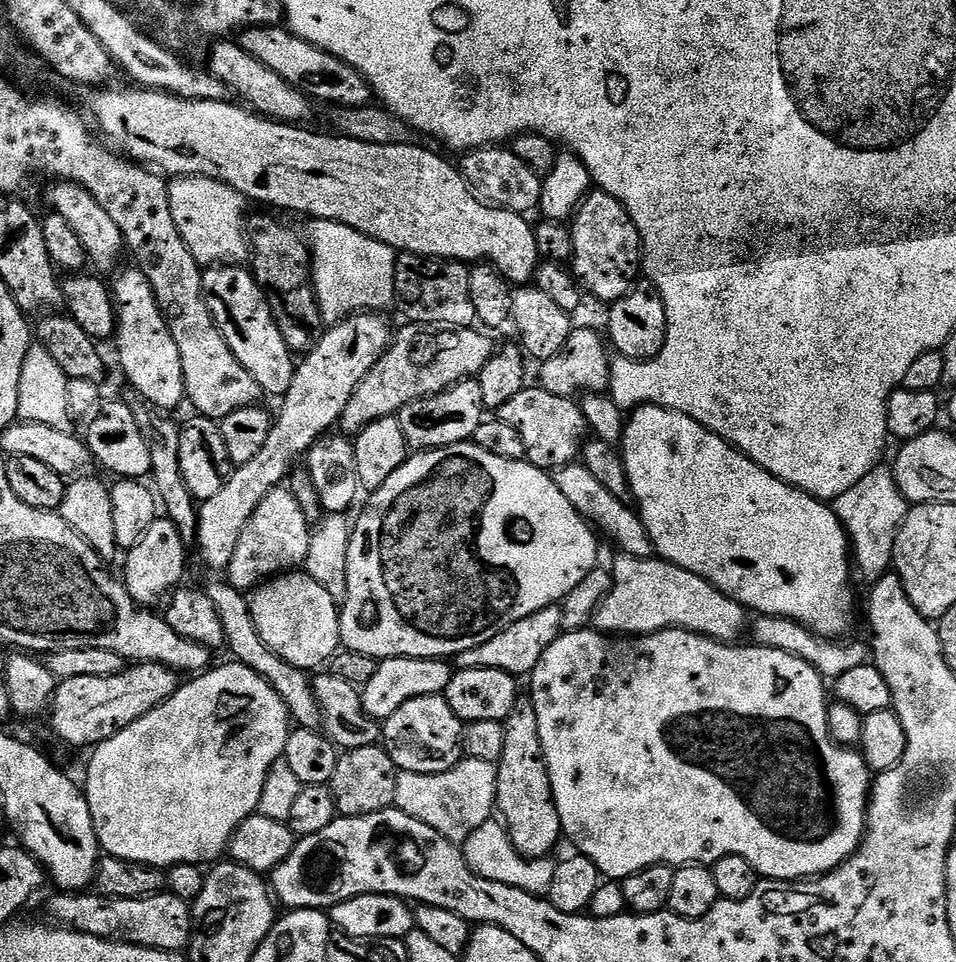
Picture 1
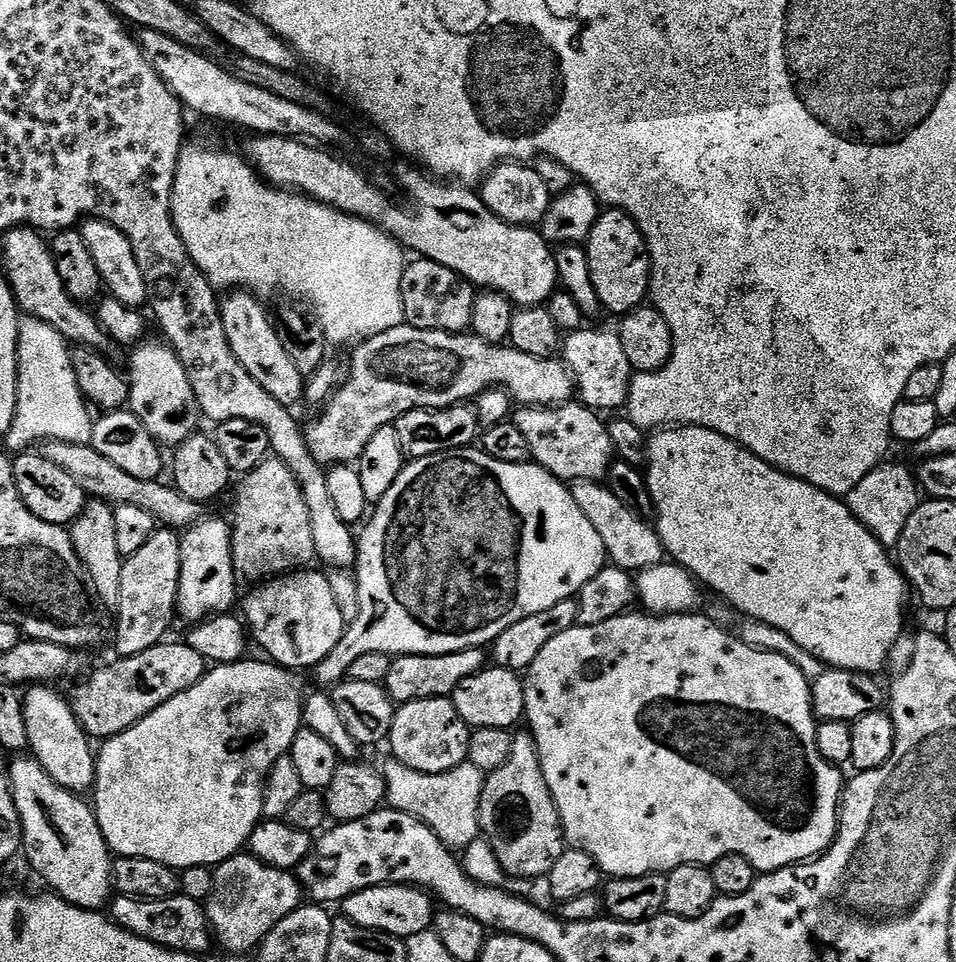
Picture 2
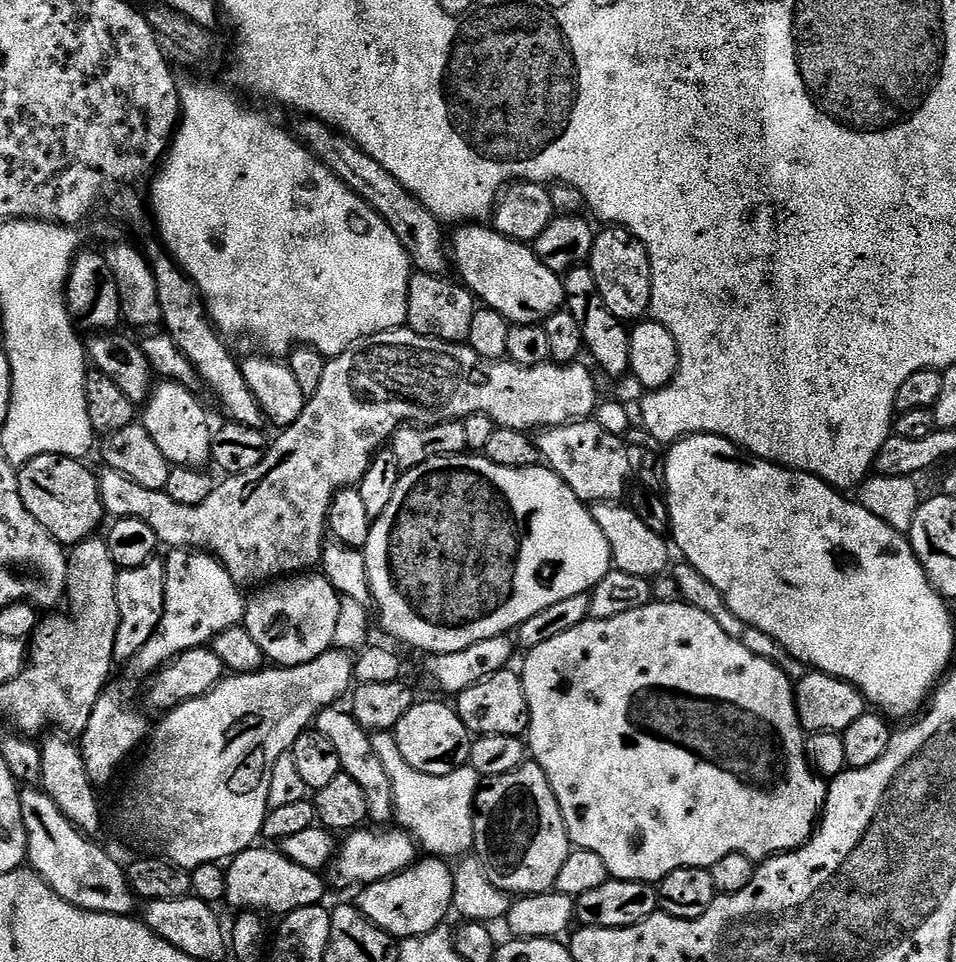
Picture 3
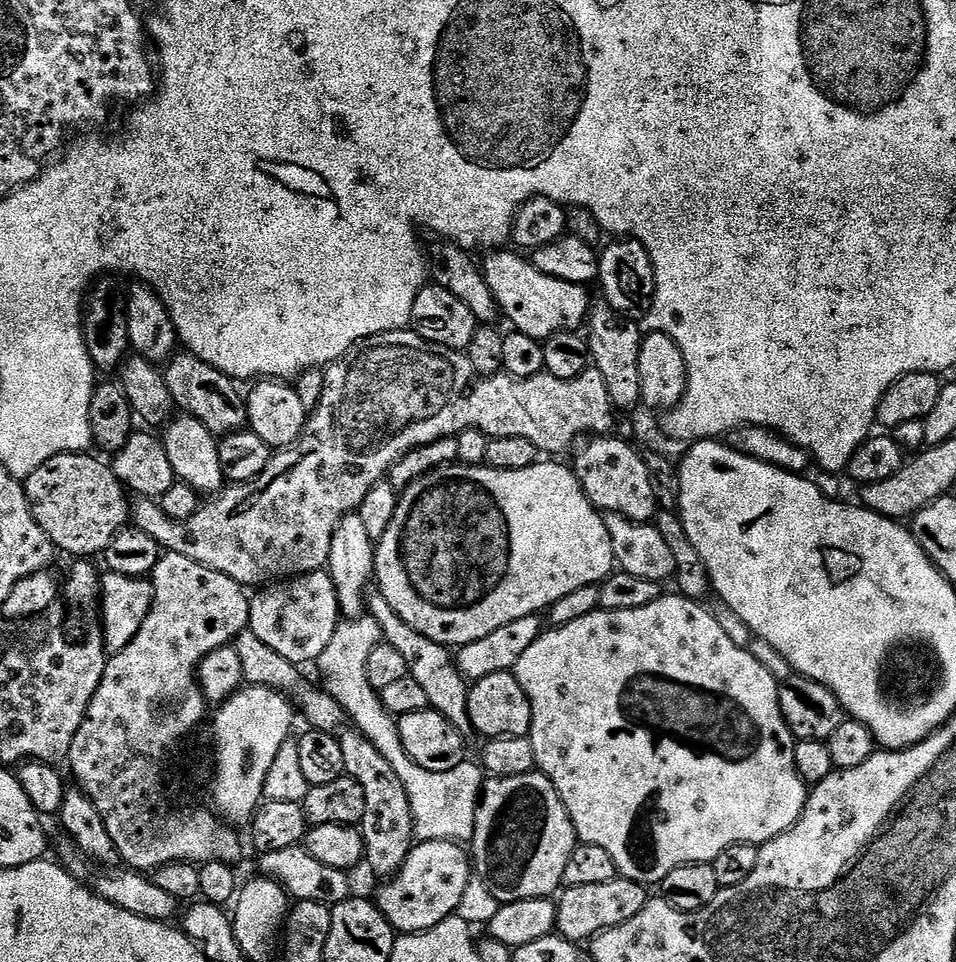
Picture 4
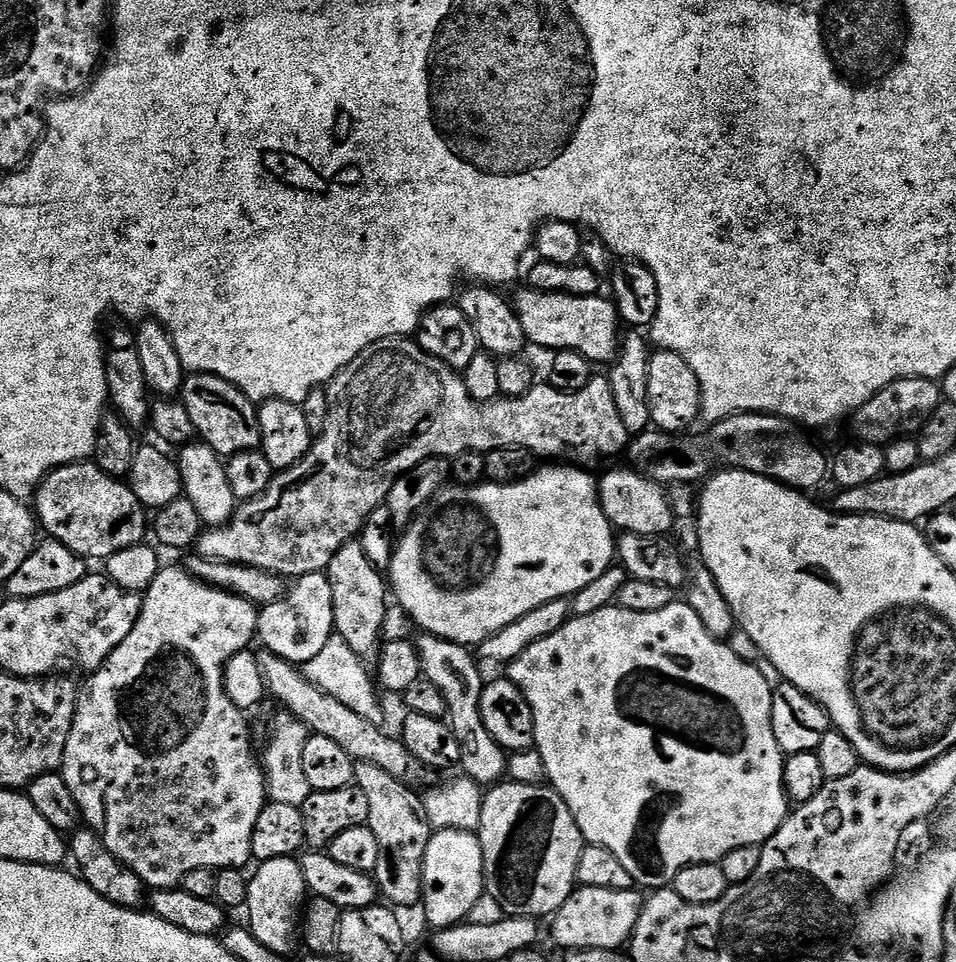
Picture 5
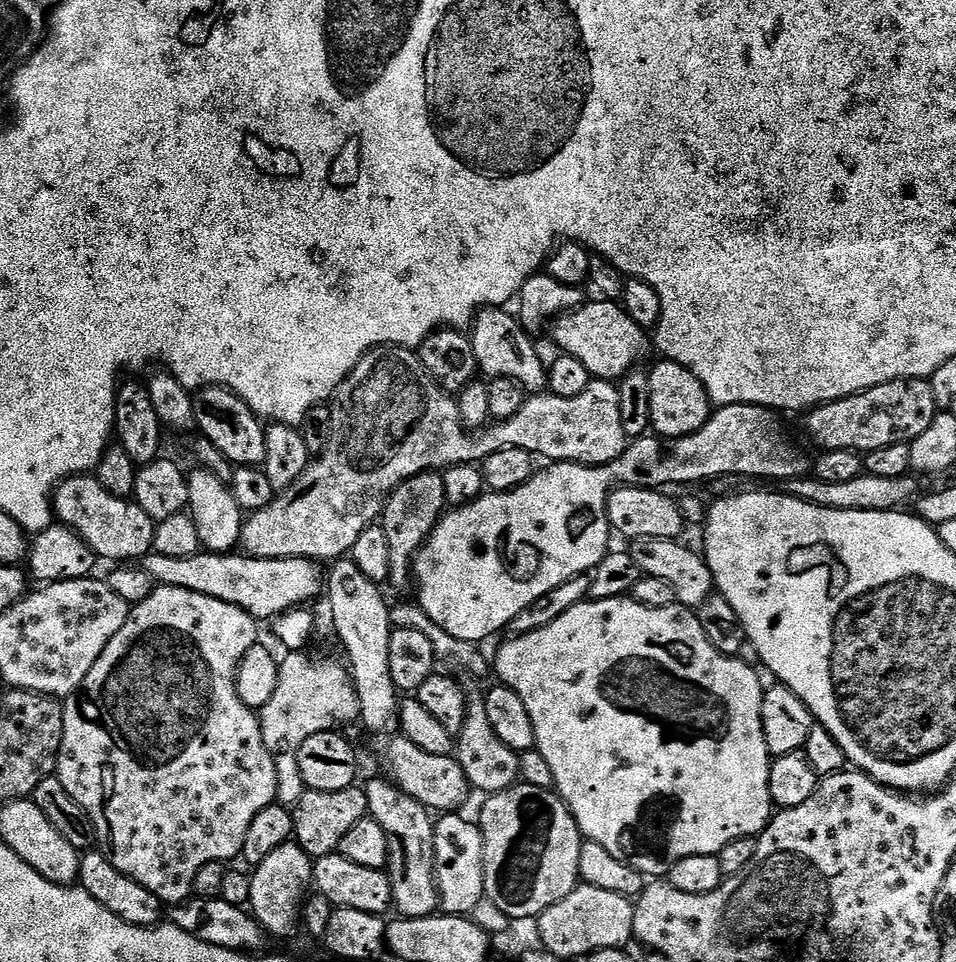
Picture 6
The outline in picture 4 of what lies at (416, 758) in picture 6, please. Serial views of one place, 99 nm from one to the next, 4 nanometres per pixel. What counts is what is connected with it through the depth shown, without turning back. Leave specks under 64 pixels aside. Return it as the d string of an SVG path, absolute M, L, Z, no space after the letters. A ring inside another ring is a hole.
M250 630L239 632L234 641L234 647L238 654L239 661L242 662L242 674L244 684L254 688L269 688L275 692L282 692L289 697L300 712L304 715L304 720L308 723L307 727L314 732L339 733L346 724L346 710L339 702L332 697L323 687L311 684L303 676L301 665L295 664L292 660L282 658L278 650L273 650L271 646L266 646L258 634Z

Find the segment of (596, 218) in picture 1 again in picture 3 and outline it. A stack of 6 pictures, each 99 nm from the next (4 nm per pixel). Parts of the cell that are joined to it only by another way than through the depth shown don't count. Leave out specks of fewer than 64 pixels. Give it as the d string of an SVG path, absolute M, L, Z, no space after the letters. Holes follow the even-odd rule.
M604 226L601 229L596 232L590 267L594 282L598 282L602 302L610 306L610 314L614 314L619 320L639 321L652 306L652 267L646 246L625 228Z

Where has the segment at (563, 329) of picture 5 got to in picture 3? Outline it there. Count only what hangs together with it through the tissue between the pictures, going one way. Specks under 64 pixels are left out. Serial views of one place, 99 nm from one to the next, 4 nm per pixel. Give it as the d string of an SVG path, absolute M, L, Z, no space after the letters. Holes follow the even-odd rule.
M468 222L455 229L456 237L450 240L450 256L454 261L454 268L460 271L459 279L465 288L469 288L472 295L483 307L498 310L502 318L513 324L539 324L547 316L561 311L565 307L564 282L555 272L550 270L536 257L535 251L527 243L512 240L496 231L495 227L485 226L480 222Z

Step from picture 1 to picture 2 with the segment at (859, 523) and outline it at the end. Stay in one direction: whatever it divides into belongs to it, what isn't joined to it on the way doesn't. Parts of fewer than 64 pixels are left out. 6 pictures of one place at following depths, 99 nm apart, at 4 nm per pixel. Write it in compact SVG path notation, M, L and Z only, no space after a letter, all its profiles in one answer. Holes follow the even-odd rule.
M879 464L862 482L854 486L846 497L848 509L856 515L858 522L866 526L866 530L873 532L884 544L884 547L895 549L897 542L902 538L902 530L906 530L906 522L910 522L910 514L918 510L922 502L922 489L918 483L918 476L904 464Z

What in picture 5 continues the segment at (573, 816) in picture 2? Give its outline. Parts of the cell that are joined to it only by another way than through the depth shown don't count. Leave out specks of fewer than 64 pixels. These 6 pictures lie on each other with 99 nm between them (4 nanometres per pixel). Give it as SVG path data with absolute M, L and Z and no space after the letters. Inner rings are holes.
M673 602L670 606L666 606L666 610L654 610L654 614L638 614L634 610L609 606L602 610L594 610L594 614L572 616L565 620L561 628L554 630L554 634L550 634L548 638L542 638L540 642L534 642L529 648L522 650L522 654L518 654L518 658L514 658L511 664L507 665L507 679L513 680L518 686L518 690L522 690L526 702L530 702L530 710L534 714L534 730L536 731L534 747L542 754L542 762L546 766L547 783L556 789L556 793L566 802L566 806L570 806L570 814L574 814L574 822L581 834L584 835L585 841L588 844L597 844L610 850L610 854L614 854L614 858L618 858L618 862L622 862L622 866L632 875L633 881L637 885L645 884L645 889L655 890L671 885L674 877L691 864L714 864L719 862L730 850L738 850L742 846L762 846L779 830L782 822L788 817L790 801L785 793L783 780L786 756L780 751L772 730L773 685L768 684L766 678L762 678L762 674L751 659L749 661L743 660L730 645L731 643L714 639L706 630L706 626L702 626L698 614L694 614L694 610L690 610L690 606L683 602Z

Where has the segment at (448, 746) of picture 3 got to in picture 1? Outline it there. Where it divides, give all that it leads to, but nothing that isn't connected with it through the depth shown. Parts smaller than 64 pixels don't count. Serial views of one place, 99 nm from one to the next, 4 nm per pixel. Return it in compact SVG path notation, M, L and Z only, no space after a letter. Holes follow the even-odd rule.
M443 695L410 698L406 706L398 706L382 724L382 746L394 758L401 772L438 774L456 767L464 756L465 721L450 710Z

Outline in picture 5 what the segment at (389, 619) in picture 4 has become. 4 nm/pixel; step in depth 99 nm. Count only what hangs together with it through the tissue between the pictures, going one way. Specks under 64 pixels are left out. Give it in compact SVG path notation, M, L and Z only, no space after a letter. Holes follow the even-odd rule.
M420 634L417 637L414 643L420 659L423 679L434 682L434 686L438 686L447 715L449 717L452 715L450 723L454 738L458 738L459 767L464 768L463 775L481 786L492 786L503 781L508 770L508 756L501 744L494 742L494 738L490 738L490 730L486 730L480 717L480 699L486 680L485 677L480 677L481 665L477 657L473 653L472 657L468 653L471 651L465 645L427 634Z

